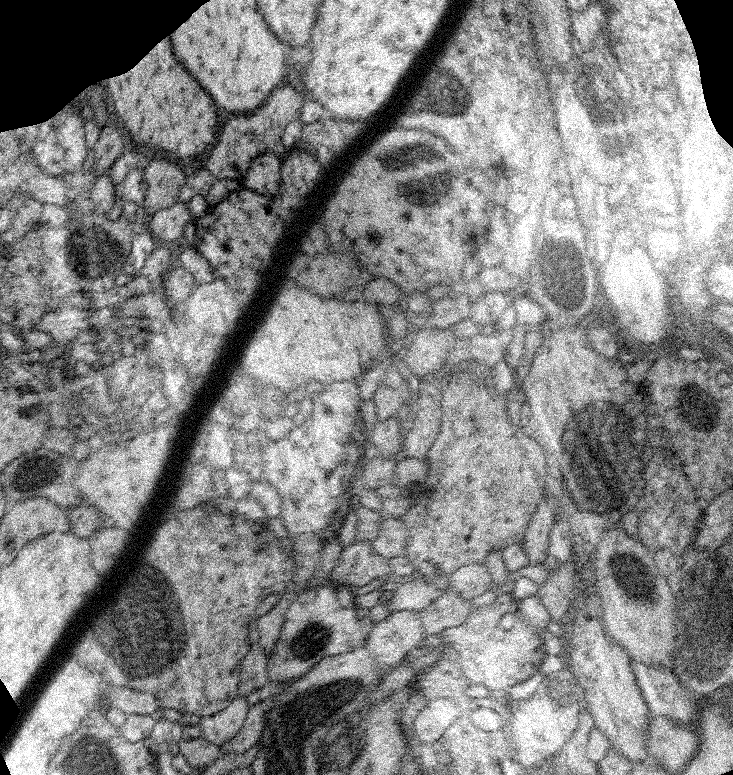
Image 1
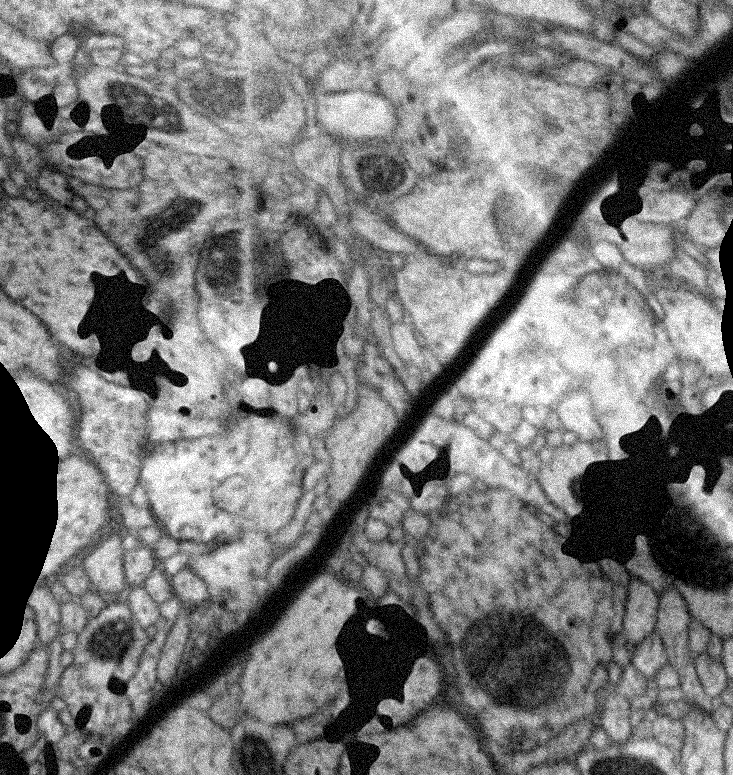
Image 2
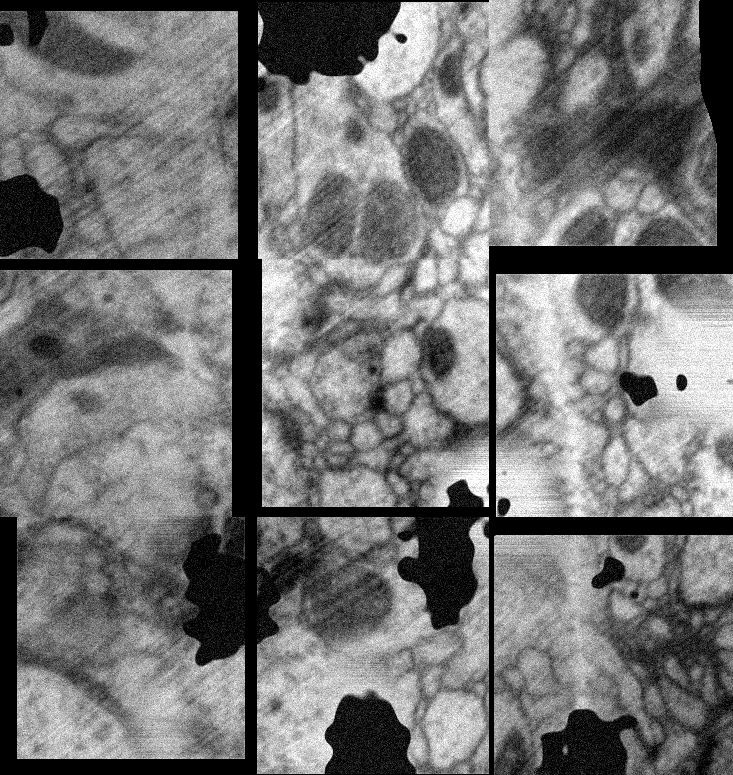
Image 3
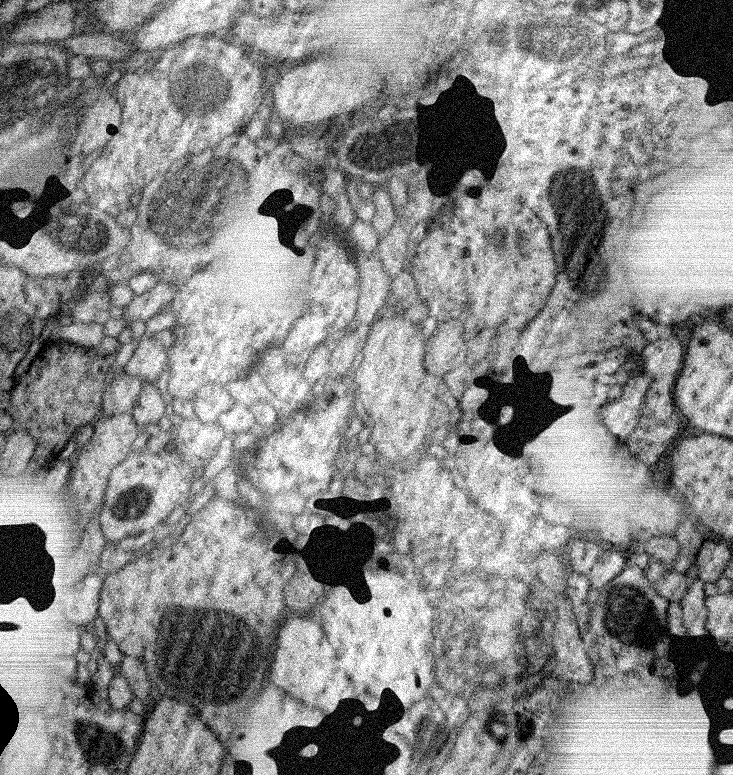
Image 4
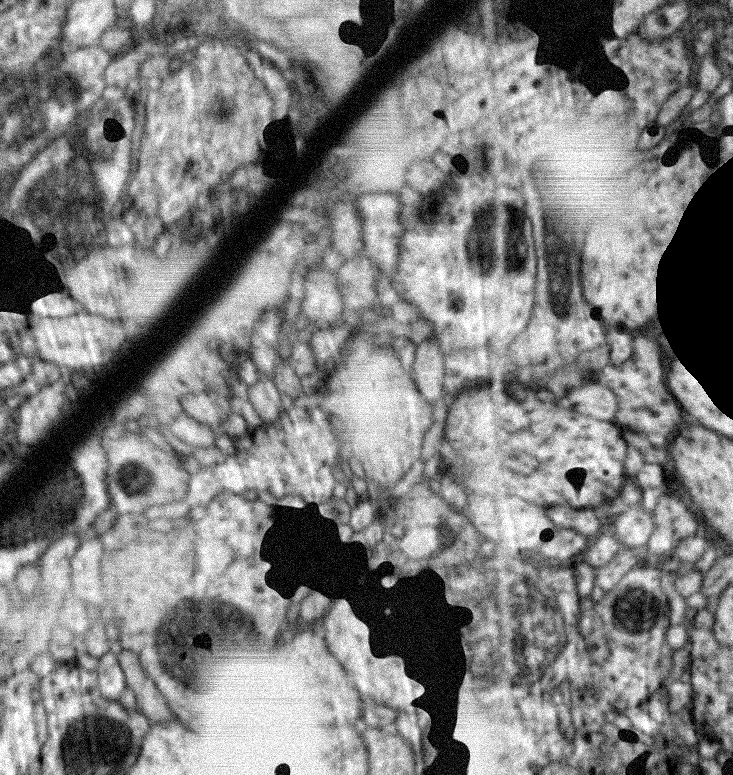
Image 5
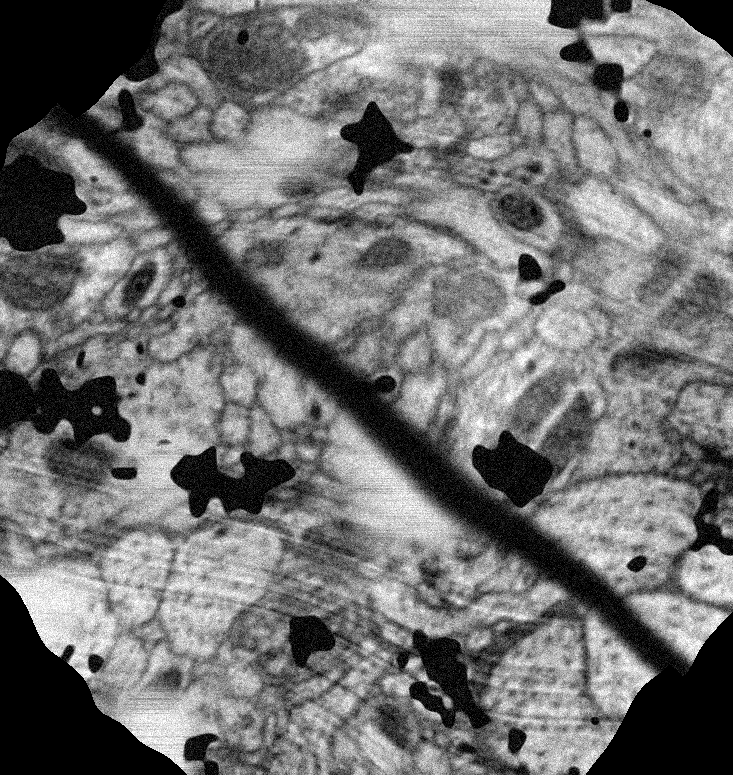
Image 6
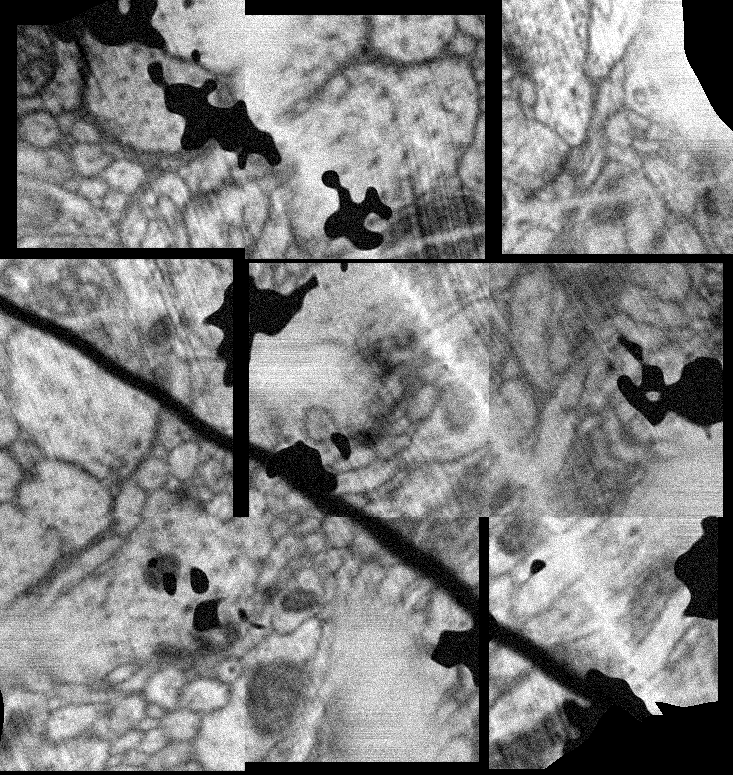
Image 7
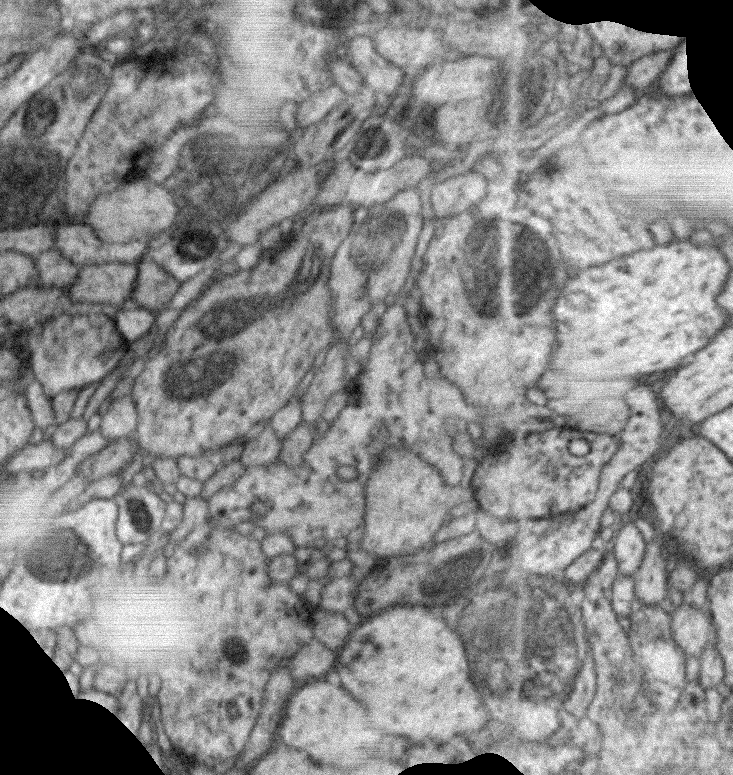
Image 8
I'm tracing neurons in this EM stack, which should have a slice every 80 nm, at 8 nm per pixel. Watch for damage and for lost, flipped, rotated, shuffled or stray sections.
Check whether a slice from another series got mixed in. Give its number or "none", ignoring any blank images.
3

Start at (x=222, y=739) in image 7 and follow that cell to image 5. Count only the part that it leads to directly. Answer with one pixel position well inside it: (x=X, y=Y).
(x=62, y=481)

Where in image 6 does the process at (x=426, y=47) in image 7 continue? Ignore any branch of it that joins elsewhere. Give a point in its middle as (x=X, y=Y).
(x=732, y=574)

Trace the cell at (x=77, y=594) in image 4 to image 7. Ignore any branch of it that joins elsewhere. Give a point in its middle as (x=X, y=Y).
(x=204, y=697)

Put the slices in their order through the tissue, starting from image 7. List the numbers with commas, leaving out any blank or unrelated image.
7, 8, 6, 2, 5, 1, 4

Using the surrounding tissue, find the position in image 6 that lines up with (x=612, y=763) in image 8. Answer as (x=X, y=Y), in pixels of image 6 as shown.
(x=272, y=764)

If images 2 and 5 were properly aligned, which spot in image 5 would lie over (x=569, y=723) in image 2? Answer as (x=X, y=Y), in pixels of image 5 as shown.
(x=157, y=697)

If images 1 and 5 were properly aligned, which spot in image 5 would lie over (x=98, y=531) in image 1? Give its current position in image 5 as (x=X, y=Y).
(x=355, y=699)

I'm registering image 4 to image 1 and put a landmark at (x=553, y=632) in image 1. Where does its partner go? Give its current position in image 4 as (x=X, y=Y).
(x=68, y=324)

